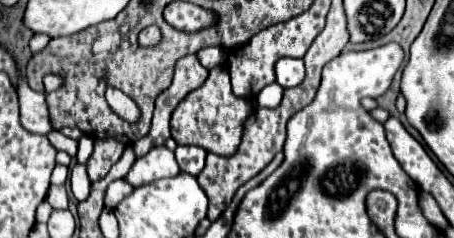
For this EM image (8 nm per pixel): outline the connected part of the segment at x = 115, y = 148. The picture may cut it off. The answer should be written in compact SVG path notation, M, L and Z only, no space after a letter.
M97 138L93 154L87 160L87 174L89 174L91 182L101 180L109 172L109 168L121 158L123 150L125 150L125 146L121 142L117 142L115 138Z

